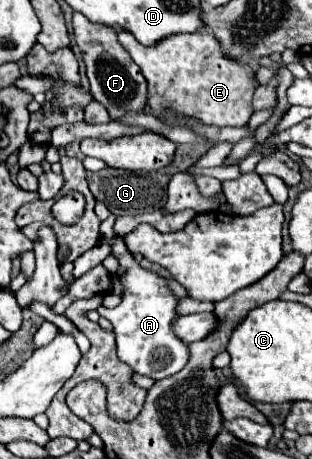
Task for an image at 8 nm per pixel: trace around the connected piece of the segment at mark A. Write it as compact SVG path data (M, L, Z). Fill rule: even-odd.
M112 236L106 238L112 244L112 254L118 258L120 266L126 268L126 274L120 276L122 284L124 284L124 294L122 294L122 304L118 304L116 308L108 310L108 312L100 312L102 316L106 316L116 332L116 342L118 342L118 358L126 364L132 366L132 370L136 374L142 376L150 376L150 378L164 378L164 376L172 376L178 370L184 368L186 360L188 360L188 346L178 340L172 332L170 332L170 322L178 316L176 314L176 302L178 298L170 292L166 280L157 273L142 270L134 258L132 252L128 250L126 242L122 236ZM166 350L166 354L170 356L170 362L164 368L154 368L156 364L156 352Z

